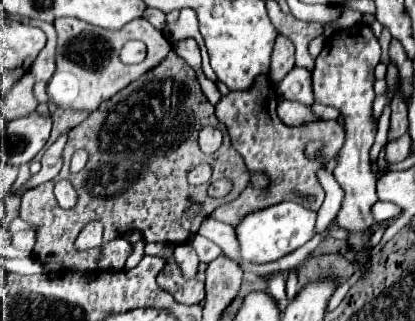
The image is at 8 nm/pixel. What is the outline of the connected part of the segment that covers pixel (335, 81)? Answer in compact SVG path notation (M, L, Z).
M360 23L344 31L340 31L334 36L338 36L325 42L323 51L315 59L313 67L313 93L315 93L315 103L329 105L341 111L343 115L343 127L345 127L345 143L341 151L337 153L337 167L333 171L337 183L343 187L345 197L341 211L337 215L337 223L351 231L353 235L349 237L349 243L355 251L355 257L365 263L367 261L367 239L363 235L365 229L369 229L375 221L371 217L371 205L377 201L375 195L375 177L371 173L371 161L369 161L369 149L375 141L377 133L377 119L373 115L373 101L375 101L375 65L379 63L381 47L377 37L373 35L369 25Z

